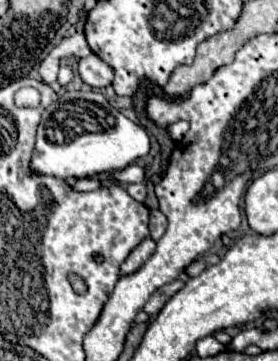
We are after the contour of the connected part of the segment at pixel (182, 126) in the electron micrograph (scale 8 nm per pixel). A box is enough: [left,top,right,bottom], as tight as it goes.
[166,120,190,140]

